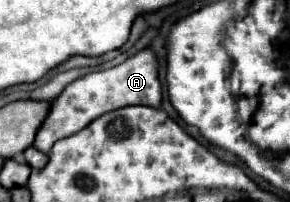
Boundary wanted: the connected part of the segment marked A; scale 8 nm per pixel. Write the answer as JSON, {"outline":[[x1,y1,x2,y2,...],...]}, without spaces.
{"outline":[[145,48,115,68,93,72,71,82,51,102,49,114,37,130,33,148,39,148,39,152,49,152,57,140,73,136,75,132,83,130,83,126,91,124,95,118,107,112,113,112,125,106,135,106,135,104,159,108,161,100,163,100,163,94,161,94,161,82,159,82,159,62,155,52,151,48]]}

